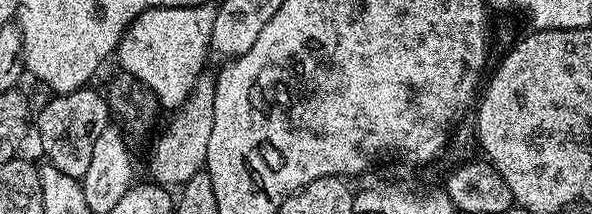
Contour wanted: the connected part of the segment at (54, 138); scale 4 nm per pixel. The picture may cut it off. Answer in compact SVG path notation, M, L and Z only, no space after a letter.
M92 87L76 89L73 93L61 93L51 98L40 109L40 114L34 117L34 133L40 136L40 145L44 148L47 160L58 171L77 179L83 179L86 175L86 167L90 167L90 154L94 151L94 139L106 131L110 123L110 110L108 108L108 98L103 92L95 93Z

